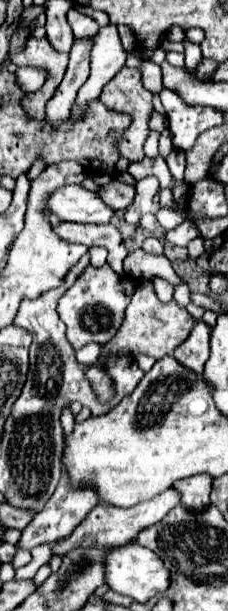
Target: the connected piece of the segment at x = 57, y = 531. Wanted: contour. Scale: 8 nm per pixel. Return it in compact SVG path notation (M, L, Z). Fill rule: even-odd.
M63 474L63 476L61 476L61 482L59 482L59 486L57 486L57 490L55 490L55 494L49 498L49 502L45 504L45 508L43 508L41 512L37 512L37 514L33 516L33 520L23 528L21 538L19 538L19 542L17 542L19 548L23 548L23 550L33 550L33 548L39 546L39 544L55 544L55 542L67 538L67 534L71 534L71 530L75 530L75 526L77 526L77 524L87 516L87 512L95 506L95 498L97 498L97 496L95 496L95 490L93 490L93 488L83 486L83 488L71 490L73 486L67 484L67 482L69 482L69 480L67 480L67 474Z

